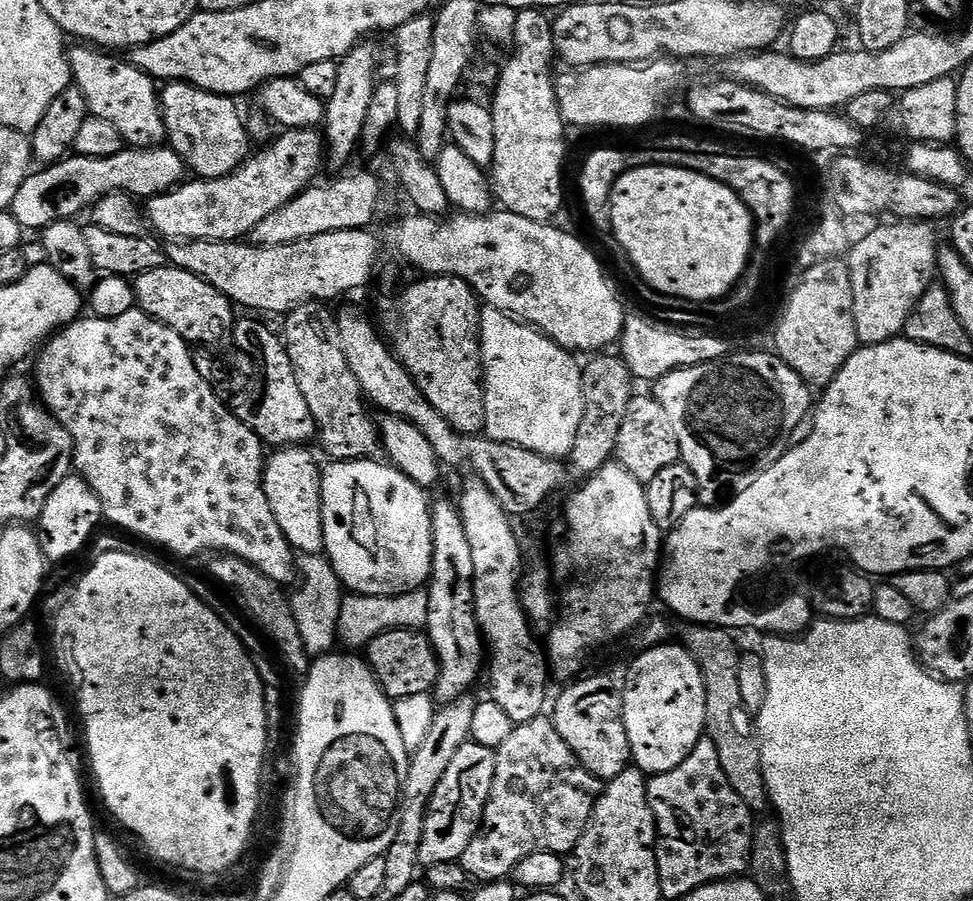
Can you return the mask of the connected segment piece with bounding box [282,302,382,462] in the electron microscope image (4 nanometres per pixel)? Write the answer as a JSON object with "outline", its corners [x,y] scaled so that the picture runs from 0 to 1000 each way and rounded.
{"outline":[[[322,335],[320,337],[307,337],[305,342],[301,342],[299,346],[291,352],[292,368],[290,367],[290,376],[294,388],[298,393],[298,402],[302,406],[302,420],[306,420],[306,433],[310,433],[310,442],[314,442],[314,451],[319,451],[319,459],[325,469],[325,478],[327,481],[327,493],[333,496],[333,502],[341,513],[348,513],[350,511],[381,511],[390,507],[393,502],[393,489],[391,486],[391,476],[385,465],[381,466],[378,463],[379,450],[376,447],[376,441],[373,433],[369,428],[368,420],[364,420],[364,411],[360,411],[360,402],[356,402],[356,393],[351,393],[351,384],[349,383],[349,372],[345,365],[345,353],[342,343],[334,340],[329,335]]]}

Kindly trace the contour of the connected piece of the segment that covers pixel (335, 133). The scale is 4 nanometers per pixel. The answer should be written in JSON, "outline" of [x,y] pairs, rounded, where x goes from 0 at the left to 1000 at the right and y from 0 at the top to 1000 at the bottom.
{"outline":[[[371,47],[361,53],[347,69],[347,95],[335,113],[331,150],[335,156],[335,182],[339,188],[349,186],[371,159],[376,140],[376,122],[380,122],[380,109],[384,104],[388,85],[382,81],[382,61],[386,53],[382,47]]]}

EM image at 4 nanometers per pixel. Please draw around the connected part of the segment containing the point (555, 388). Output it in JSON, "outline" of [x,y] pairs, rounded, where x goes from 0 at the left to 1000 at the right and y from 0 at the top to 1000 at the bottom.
{"outline":[[[498,341],[493,347],[493,402],[495,405],[495,421],[497,423],[497,445],[499,446],[499,468],[497,469],[497,479],[503,488],[511,488],[517,493],[531,493],[541,499],[547,499],[557,506],[564,508],[584,508],[587,507],[590,486],[594,486],[594,468],[598,468],[598,455],[600,454],[600,443],[598,442],[598,420],[596,418],[598,408],[594,403],[593,396],[581,386],[575,386],[550,364],[544,364],[543,361],[527,355],[518,346],[513,346],[510,342]]]}

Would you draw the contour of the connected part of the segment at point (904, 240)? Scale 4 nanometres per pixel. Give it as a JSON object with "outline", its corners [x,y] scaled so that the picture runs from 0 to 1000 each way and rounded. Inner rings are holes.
{"outline":[[[913,246],[910,253],[900,253],[892,257],[884,267],[875,272],[869,284],[874,300],[874,313],[878,322],[878,362],[884,382],[910,382],[913,377],[922,376],[931,362],[931,353],[943,340],[943,331],[952,326],[952,322],[964,306],[964,274],[962,275],[962,257],[954,246]]]}

